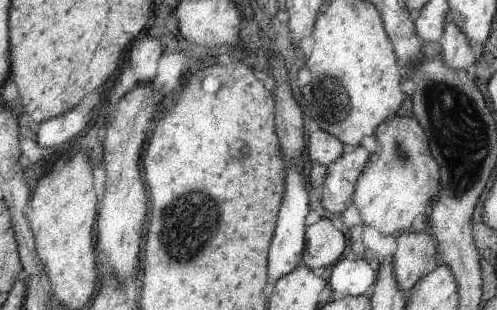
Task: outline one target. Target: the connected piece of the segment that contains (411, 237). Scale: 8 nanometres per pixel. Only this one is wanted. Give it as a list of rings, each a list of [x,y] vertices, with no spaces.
[[[408,230],[400,232],[396,238],[397,249],[392,257],[396,280],[403,290],[409,290],[419,282],[423,276],[430,274],[436,264],[436,248],[430,238],[429,231],[414,232]]]

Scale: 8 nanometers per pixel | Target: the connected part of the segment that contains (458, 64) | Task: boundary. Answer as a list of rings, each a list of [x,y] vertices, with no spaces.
[[[448,19],[446,30],[439,40],[440,56],[452,70],[465,70],[476,63],[476,52],[473,51],[466,34],[458,24]]]

